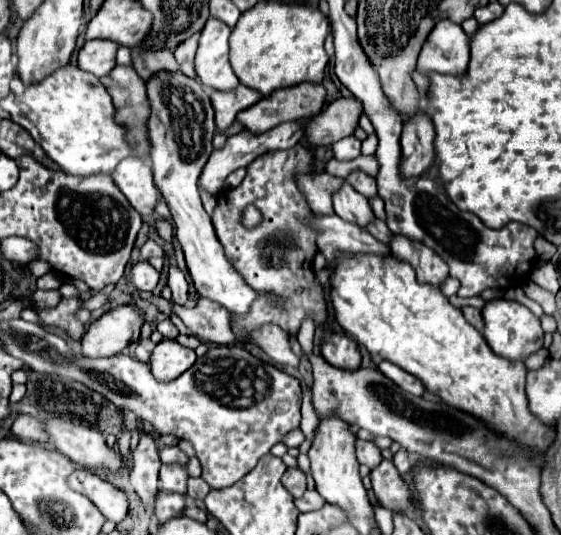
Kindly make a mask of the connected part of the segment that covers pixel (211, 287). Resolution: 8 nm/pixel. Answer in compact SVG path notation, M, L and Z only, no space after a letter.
M165 71L147 81L147 95L151 101L149 139L153 145L151 163L155 185L171 209L175 235L183 247L195 289L201 297L223 305L231 315L245 317L257 293L245 283L245 279L241 279L237 269L233 269L233 263L229 263L225 257L221 241L213 231L211 217L201 205L201 195L197 189L197 179L213 151L211 139L215 133L215 119L209 95L203 91L199 81L189 79L183 73Z

